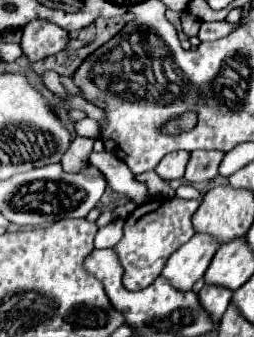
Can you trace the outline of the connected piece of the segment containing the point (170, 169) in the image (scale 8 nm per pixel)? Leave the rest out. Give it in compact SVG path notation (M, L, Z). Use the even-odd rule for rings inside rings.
M173 151L161 159L161 163L155 167L155 173L161 179L179 179L185 173L189 157L191 157L189 151Z

